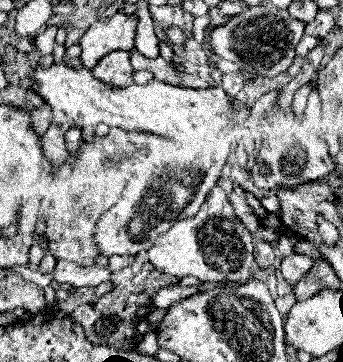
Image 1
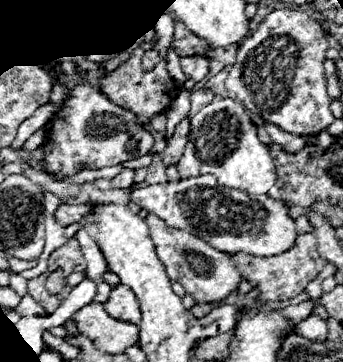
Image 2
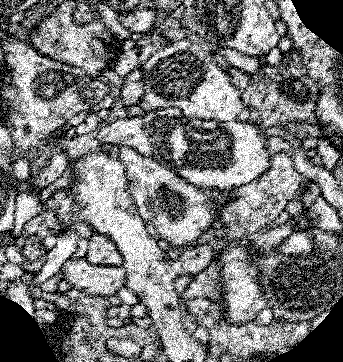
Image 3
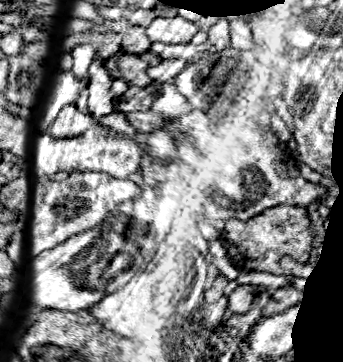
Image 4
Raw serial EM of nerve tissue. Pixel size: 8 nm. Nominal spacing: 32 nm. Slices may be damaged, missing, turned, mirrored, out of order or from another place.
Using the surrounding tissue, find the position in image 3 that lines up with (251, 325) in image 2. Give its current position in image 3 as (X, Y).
(228, 259)

